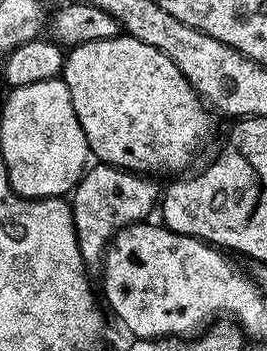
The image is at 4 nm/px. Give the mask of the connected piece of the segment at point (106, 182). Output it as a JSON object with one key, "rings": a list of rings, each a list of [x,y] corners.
{"rings":[[[95,165],[74,186],[70,196],[71,216],[79,242],[79,252],[84,261],[102,260],[105,248],[112,235],[128,223],[146,220],[151,210],[156,210],[160,188],[150,183],[150,178],[139,173],[124,171],[118,167]]]}

